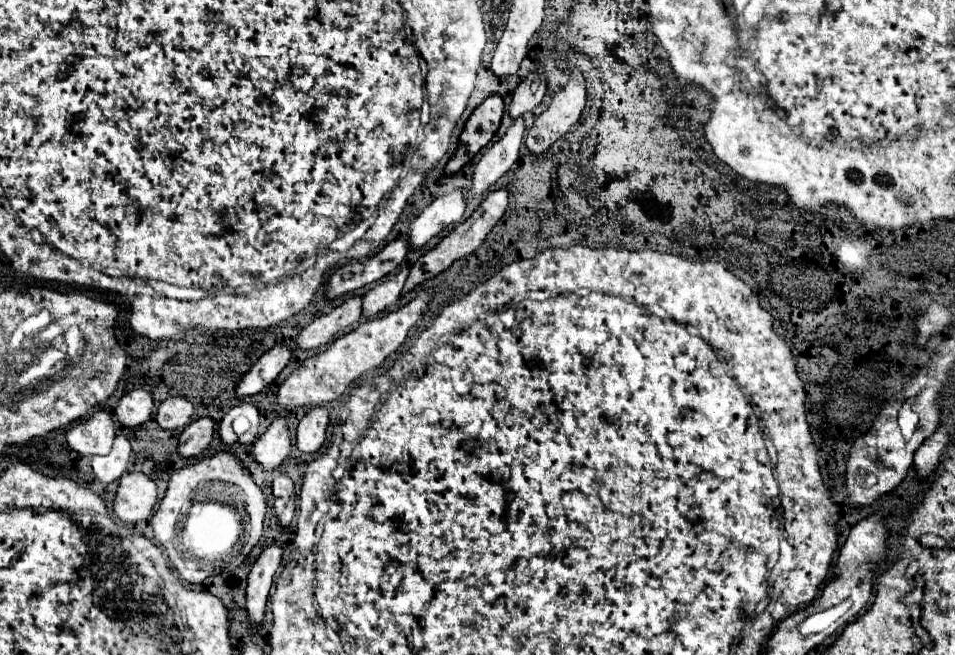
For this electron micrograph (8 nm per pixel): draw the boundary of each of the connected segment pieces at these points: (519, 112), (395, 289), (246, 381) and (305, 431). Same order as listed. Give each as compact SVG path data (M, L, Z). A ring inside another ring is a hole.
M529 75L525 81L521 81L519 87L515 89L513 101L509 105L511 119L523 117L525 113L533 111L545 97L545 91L547 91L545 75Z
M401 269L397 275L391 275L387 281L369 289L363 295L363 317L373 319L373 317L385 313L391 305L395 305L399 301L407 275L409 275L409 269Z
M273 347L271 351L267 351L239 381L235 395L237 399L245 399L249 395L255 395L259 391L263 391L267 385L271 385L275 381L275 377L283 371L283 367L289 363L291 359L291 351L287 347Z
M323 407L311 409L297 425L295 445L301 453L315 453L325 443L325 429L329 423L329 411Z

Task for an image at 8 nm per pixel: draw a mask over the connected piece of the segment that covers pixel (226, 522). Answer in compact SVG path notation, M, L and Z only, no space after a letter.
M221 451L211 459L197 459L193 465L175 469L171 473L167 493L159 509L151 517L151 525L155 539L165 547L167 557L179 577L191 585L203 585L207 577L223 571L233 571L247 559L251 549L261 541L265 511L267 503L263 491L253 483L253 479L233 453Z

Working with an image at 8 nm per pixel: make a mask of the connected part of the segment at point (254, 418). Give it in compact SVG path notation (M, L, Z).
M239 403L219 423L219 437L223 445L251 445L259 433L259 411L251 403Z

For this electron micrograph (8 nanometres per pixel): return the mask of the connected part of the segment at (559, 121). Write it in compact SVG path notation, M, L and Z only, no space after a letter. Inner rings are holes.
M573 69L571 79L561 93L557 93L551 105L535 119L527 133L525 145L533 155L543 155L557 139L561 139L571 125L581 117L585 105L585 79L579 69Z

